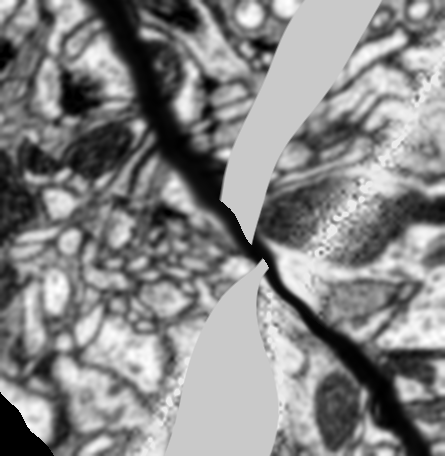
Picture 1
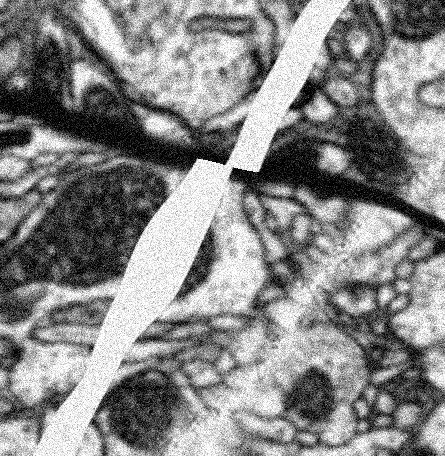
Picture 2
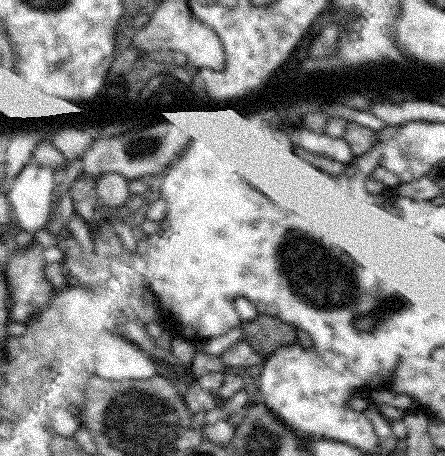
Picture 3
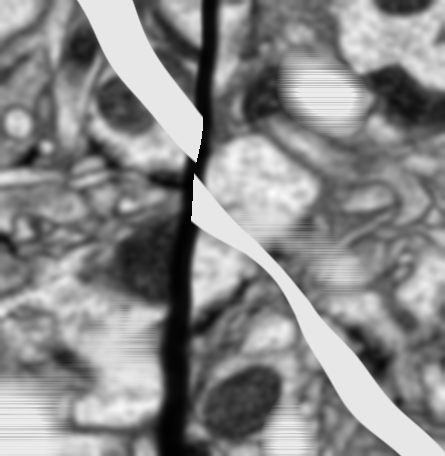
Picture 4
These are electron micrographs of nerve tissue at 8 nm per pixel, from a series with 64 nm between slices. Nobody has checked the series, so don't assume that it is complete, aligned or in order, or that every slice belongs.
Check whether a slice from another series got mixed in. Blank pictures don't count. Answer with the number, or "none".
none

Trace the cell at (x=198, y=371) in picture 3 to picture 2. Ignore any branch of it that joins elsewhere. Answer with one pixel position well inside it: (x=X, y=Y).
(x=204, y=352)

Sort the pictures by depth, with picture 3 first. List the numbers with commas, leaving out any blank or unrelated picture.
3, 4, 1, 2

